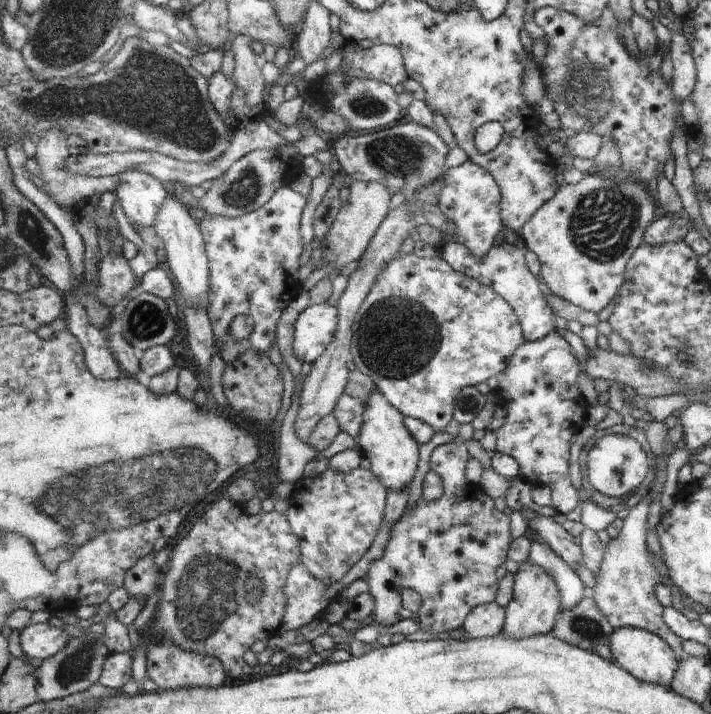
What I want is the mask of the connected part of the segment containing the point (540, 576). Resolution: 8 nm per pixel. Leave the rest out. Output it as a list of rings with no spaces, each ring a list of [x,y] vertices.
[[[527,562],[520,564],[514,575],[513,596],[506,608],[504,636],[519,640],[539,634],[549,634],[555,628],[557,614],[562,611],[561,594],[553,576],[549,576],[541,566]]]

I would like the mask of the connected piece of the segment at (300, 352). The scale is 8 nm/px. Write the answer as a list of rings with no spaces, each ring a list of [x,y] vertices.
[[[310,304],[294,324],[293,353],[300,362],[313,364],[334,341],[339,324],[338,306]]]

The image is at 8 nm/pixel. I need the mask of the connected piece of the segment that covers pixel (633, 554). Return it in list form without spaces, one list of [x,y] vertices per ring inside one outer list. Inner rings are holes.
[[[647,496],[641,499],[633,507],[629,507],[627,515],[622,519],[622,525],[619,534],[610,539],[605,552],[605,560],[601,564],[599,574],[596,574],[596,585],[588,594],[595,600],[597,608],[605,614],[607,620],[611,622],[613,630],[619,628],[639,628],[658,635],[674,651],[675,660],[682,659],[685,656],[681,650],[681,638],[673,634],[665,624],[661,614],[663,607],[653,594],[655,584],[659,583],[659,574],[655,566],[651,564],[649,554],[647,554],[647,545],[645,543],[645,519],[648,509]]]

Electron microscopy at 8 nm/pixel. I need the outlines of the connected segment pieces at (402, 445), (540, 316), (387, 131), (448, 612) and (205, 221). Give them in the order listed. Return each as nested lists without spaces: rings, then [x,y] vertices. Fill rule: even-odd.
[[[377,390],[369,396],[367,404],[364,404],[363,418],[363,430],[357,444],[364,456],[370,460],[371,471],[387,486],[387,490],[405,490],[415,478],[421,460],[420,444],[410,430],[407,430],[406,423],[403,422],[405,416],[395,406],[391,406]]]
[[[504,228],[501,230],[501,234],[495,239],[495,246],[491,248],[485,258],[477,258],[467,247],[456,241],[445,242],[439,248],[439,252],[443,260],[453,270],[479,280],[482,284],[491,286],[493,290],[498,291],[499,296],[506,299],[518,314],[526,340],[537,341],[545,338],[545,336],[555,330],[557,315],[551,306],[549,306],[546,296],[541,292],[541,286],[539,286],[539,282],[537,281],[538,278],[536,275],[531,274],[531,270],[527,268],[527,262],[525,262],[527,249],[529,249],[527,243],[520,234],[509,230],[509,228]]]
[[[413,120],[398,123],[371,134],[357,137],[333,136],[331,140],[336,166],[355,181],[383,182],[391,192],[403,192],[415,195],[419,188],[433,184],[443,178],[447,172],[447,154],[449,146],[441,136]]]
[[[453,440],[453,442],[447,443],[445,445],[439,445],[434,449],[432,455],[430,456],[430,468],[437,470],[439,476],[443,479],[444,482],[444,494],[435,500],[435,502],[427,502],[421,497],[410,509],[405,510],[405,514],[399,518],[393,524],[393,530],[389,534],[389,542],[385,544],[384,555],[379,559],[375,560],[371,564],[371,570],[367,576],[366,582],[369,584],[370,590],[375,598],[375,610],[372,617],[372,620],[376,620],[379,624],[379,627],[382,626],[393,626],[393,624],[399,622],[399,610],[402,606],[402,590],[407,588],[412,588],[417,590],[421,596],[423,596],[423,610],[419,610],[419,624],[425,632],[431,632],[433,634],[449,632],[449,630],[459,630],[459,628],[464,628],[465,621],[471,611],[477,606],[486,605],[487,603],[495,603],[495,598],[497,598],[497,590],[499,590],[499,580],[495,576],[495,570],[498,566],[504,566],[505,560],[508,558],[508,553],[511,548],[511,543],[514,541],[511,539],[511,524],[508,516],[508,511],[499,511],[495,508],[493,504],[493,498],[490,498],[483,492],[483,489],[479,485],[473,485],[467,480],[466,468],[468,462],[470,461],[471,456],[469,456],[469,448],[465,446],[463,442]]]
[[[290,187],[281,188],[263,208],[235,218],[205,215],[199,223],[210,258],[211,294],[209,294],[209,300],[211,300],[211,304],[208,307],[208,314],[214,328],[218,355],[226,364],[233,364],[249,350],[268,354],[272,344],[276,342],[277,322],[279,322],[283,310],[294,298],[295,292],[301,289],[297,274],[301,267],[299,258],[307,248],[303,245],[299,226],[301,226],[301,216],[303,216],[307,201],[307,198],[295,190],[291,190]],[[241,315],[254,318],[255,330],[245,340],[233,340],[229,330],[231,330],[233,320]]]

